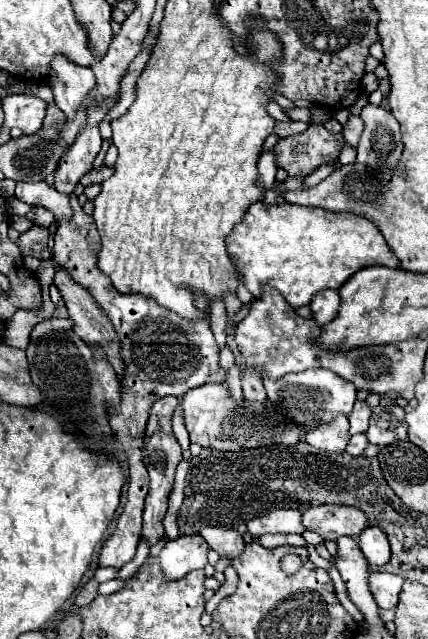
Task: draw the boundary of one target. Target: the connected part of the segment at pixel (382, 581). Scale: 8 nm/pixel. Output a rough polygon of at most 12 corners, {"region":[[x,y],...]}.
{"region":[[372,572],[370,590],[380,608],[398,604],[404,582],[390,572]]}

